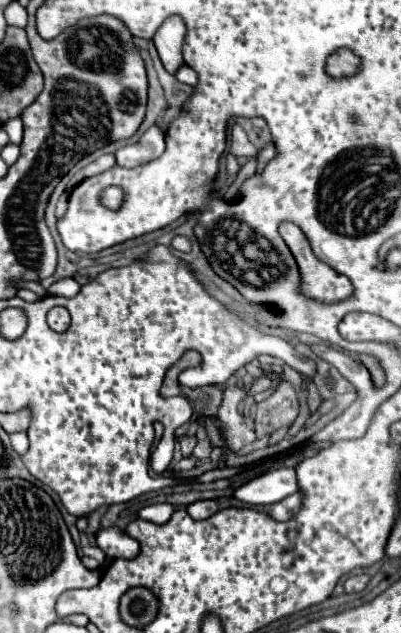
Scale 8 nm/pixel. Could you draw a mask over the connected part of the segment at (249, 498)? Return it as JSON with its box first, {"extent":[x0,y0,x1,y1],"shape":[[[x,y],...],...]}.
{"extent":[234,467,298,505],"shape":[[[282,467],[248,481],[240,489],[236,489],[234,497],[248,505],[272,505],[296,491],[298,485],[296,485],[294,469]]]}

